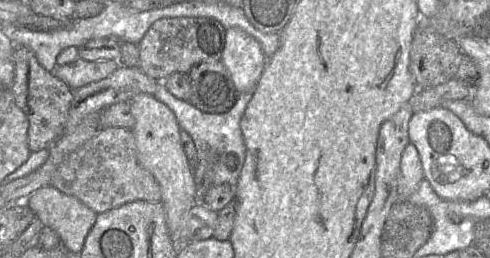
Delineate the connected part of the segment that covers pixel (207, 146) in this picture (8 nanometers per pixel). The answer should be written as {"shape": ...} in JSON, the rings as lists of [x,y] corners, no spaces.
{"shape":[[[158,83],[153,96],[171,109],[181,130],[192,137],[197,151],[197,158],[213,161],[213,185],[230,184],[235,187],[246,156],[240,121],[252,94],[253,92],[238,94],[234,106],[228,112],[222,114],[210,114],[198,110],[189,101],[178,99],[170,94],[163,83]]]}

